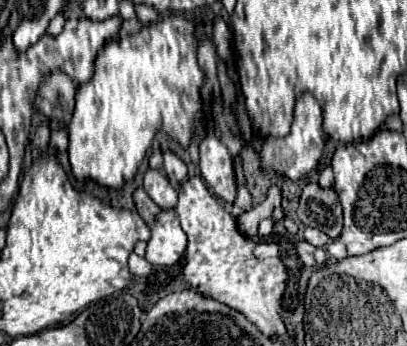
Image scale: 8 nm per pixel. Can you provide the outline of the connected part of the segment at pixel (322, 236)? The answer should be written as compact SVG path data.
M306 227L306 229L304 229L304 239L306 239L308 243L312 243L314 247L324 247L324 245L326 245L326 241L328 241L328 235L326 235L326 233L322 233L320 229Z

